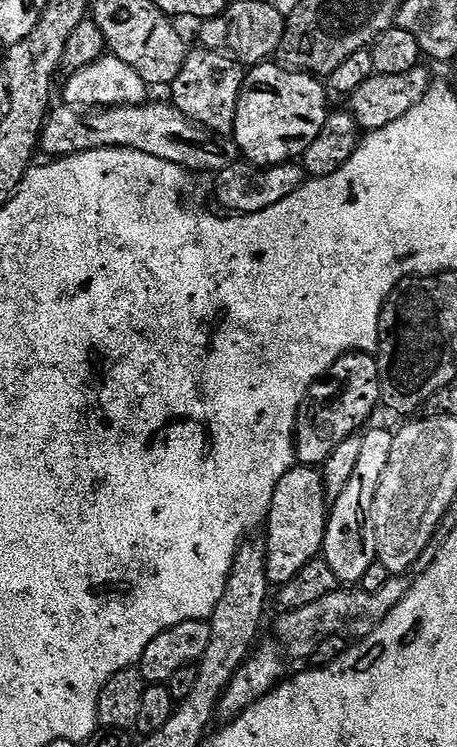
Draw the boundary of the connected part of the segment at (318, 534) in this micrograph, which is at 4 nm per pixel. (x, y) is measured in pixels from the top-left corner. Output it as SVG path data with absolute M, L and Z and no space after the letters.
M293 466L277 479L266 521L269 585L291 585L294 574L321 555L330 502L324 493L324 476L316 472L319 471L312 466Z

